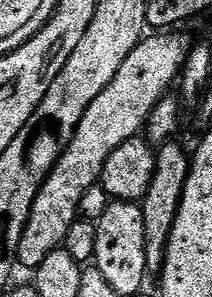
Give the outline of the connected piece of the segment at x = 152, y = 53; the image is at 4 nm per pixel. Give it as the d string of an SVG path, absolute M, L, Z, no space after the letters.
M157 32L142 38L131 56L123 60L123 68L115 72L115 80L91 100L91 108L83 112L83 120L61 158L41 185L41 191L33 201L25 231L19 240L16 261L29 268L43 264L44 258L58 249L67 236L67 228L78 218L79 200L87 188L98 185L107 164L107 156L127 140L138 137L146 129L155 104L166 97L169 85L178 81L182 66L188 58L191 39L181 32Z

